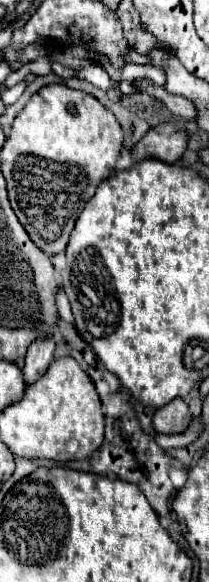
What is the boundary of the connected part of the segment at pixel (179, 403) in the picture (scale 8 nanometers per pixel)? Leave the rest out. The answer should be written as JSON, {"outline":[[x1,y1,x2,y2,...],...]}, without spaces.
{"outline":[[173,399,169,405,155,411,153,429,155,433,165,433,165,435,183,433,189,427,191,419,193,417,189,413,187,403,183,399]]}

